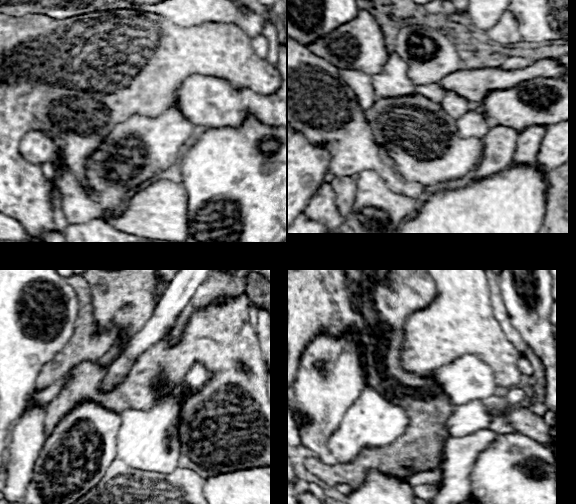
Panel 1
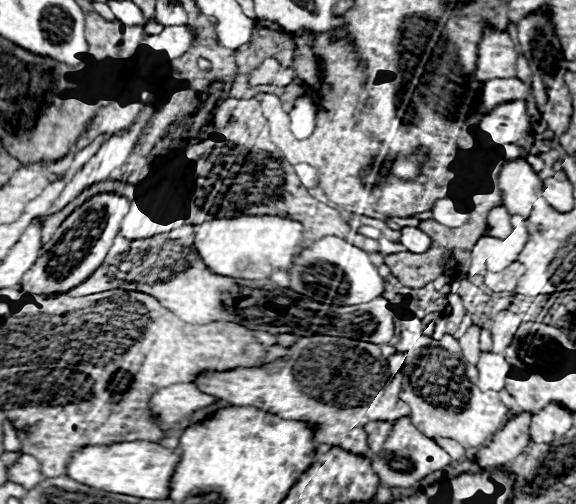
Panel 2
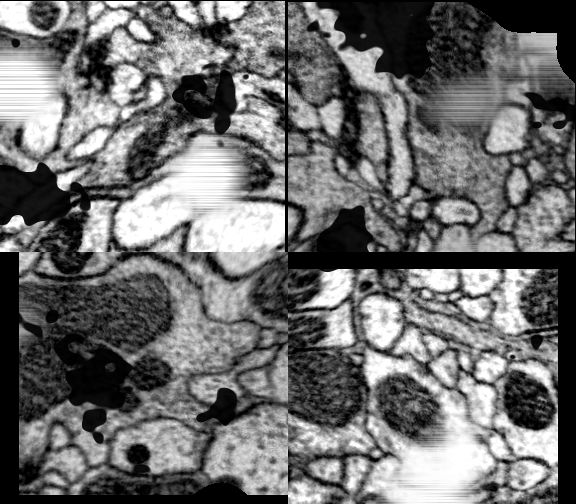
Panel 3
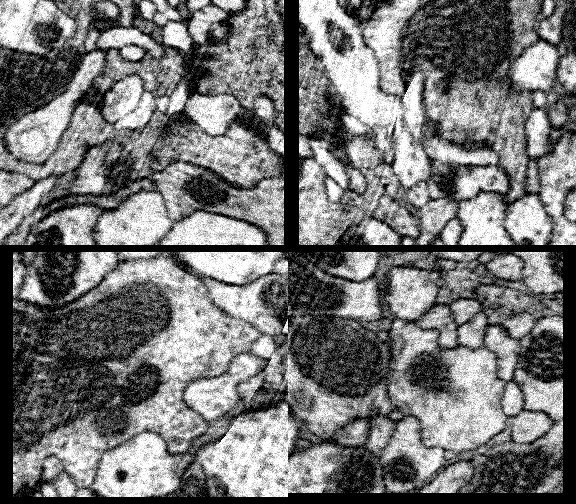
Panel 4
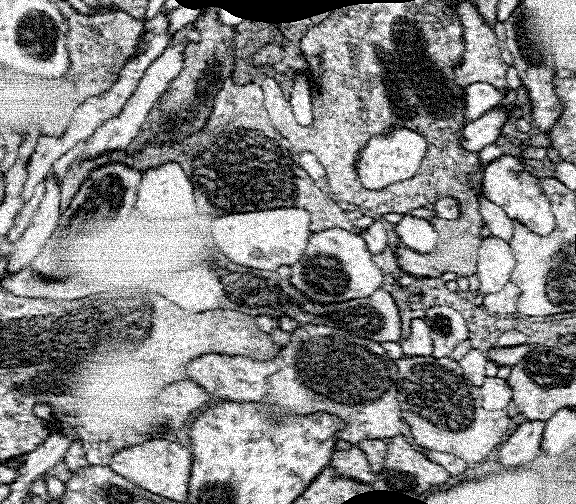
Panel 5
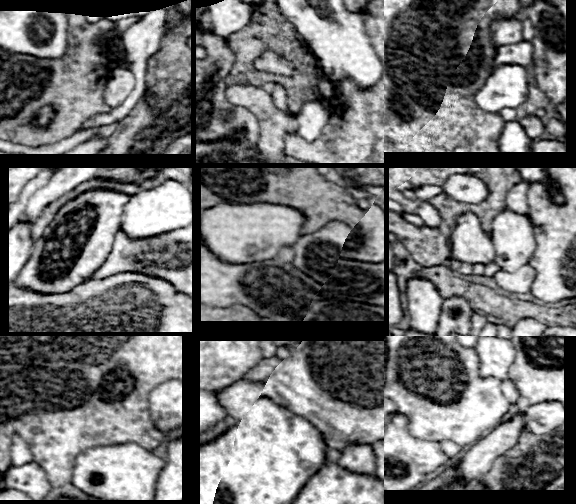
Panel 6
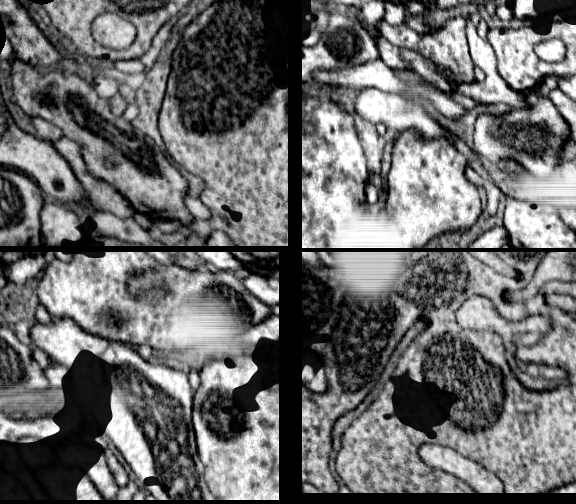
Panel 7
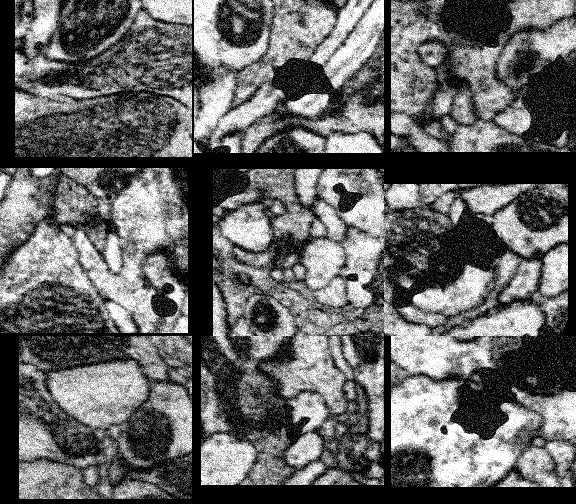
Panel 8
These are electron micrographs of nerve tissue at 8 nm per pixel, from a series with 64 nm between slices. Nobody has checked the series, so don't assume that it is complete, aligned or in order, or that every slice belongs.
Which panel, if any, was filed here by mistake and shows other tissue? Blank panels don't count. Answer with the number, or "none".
7

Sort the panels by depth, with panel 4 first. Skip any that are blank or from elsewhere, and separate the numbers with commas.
4, 3, 6, 2, 5, 8, 1

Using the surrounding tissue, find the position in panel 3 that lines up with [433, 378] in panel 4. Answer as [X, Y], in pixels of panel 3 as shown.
[414, 413]

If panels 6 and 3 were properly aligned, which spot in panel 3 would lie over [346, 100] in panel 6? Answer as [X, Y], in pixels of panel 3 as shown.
[361, 90]

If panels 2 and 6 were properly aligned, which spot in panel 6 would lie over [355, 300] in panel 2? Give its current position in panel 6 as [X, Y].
[366, 256]

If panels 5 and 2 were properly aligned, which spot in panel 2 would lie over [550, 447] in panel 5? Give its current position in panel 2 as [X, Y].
[546, 432]

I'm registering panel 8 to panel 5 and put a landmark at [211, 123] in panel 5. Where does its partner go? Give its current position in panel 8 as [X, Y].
[16, 281]

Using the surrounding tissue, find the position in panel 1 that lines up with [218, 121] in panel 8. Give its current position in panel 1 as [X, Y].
[17, 413]

